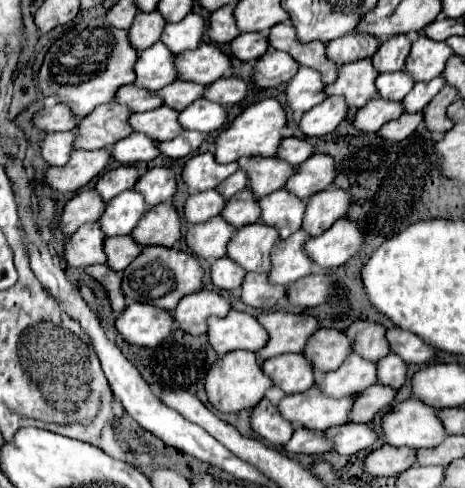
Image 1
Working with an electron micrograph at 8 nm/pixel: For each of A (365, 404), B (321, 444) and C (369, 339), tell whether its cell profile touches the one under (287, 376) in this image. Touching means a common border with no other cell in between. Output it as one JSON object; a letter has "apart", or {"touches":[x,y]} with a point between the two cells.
{"A":"apart","B":"apart","C":"apart"}

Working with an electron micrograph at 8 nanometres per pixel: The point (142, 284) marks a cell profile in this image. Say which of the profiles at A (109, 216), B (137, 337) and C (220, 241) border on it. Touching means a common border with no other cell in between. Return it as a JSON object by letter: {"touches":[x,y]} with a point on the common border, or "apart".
{"A":"apart","B":{"touches":[150,304]},"C":{"touches":[192,252]}}

